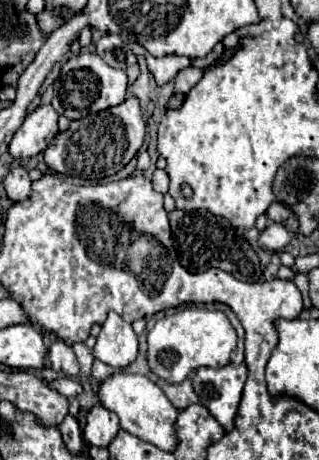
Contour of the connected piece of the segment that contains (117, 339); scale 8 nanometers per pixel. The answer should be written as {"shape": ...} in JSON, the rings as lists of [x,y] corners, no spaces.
{"shape":[[[109,312],[93,352],[97,360],[113,368],[127,368],[139,352],[137,334],[133,332],[131,324],[125,322],[117,312]]]}

